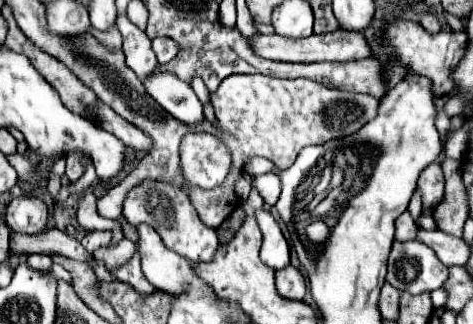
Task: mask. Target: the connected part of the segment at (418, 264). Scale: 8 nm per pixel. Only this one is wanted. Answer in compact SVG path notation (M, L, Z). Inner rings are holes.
M395 241L389 255L389 271L387 283L399 291L407 291L411 295L421 295L433 289L439 289L447 279L447 269L441 265L437 255L419 241L399 243ZM403 263L411 263L417 269L417 277L411 283L405 283Z

